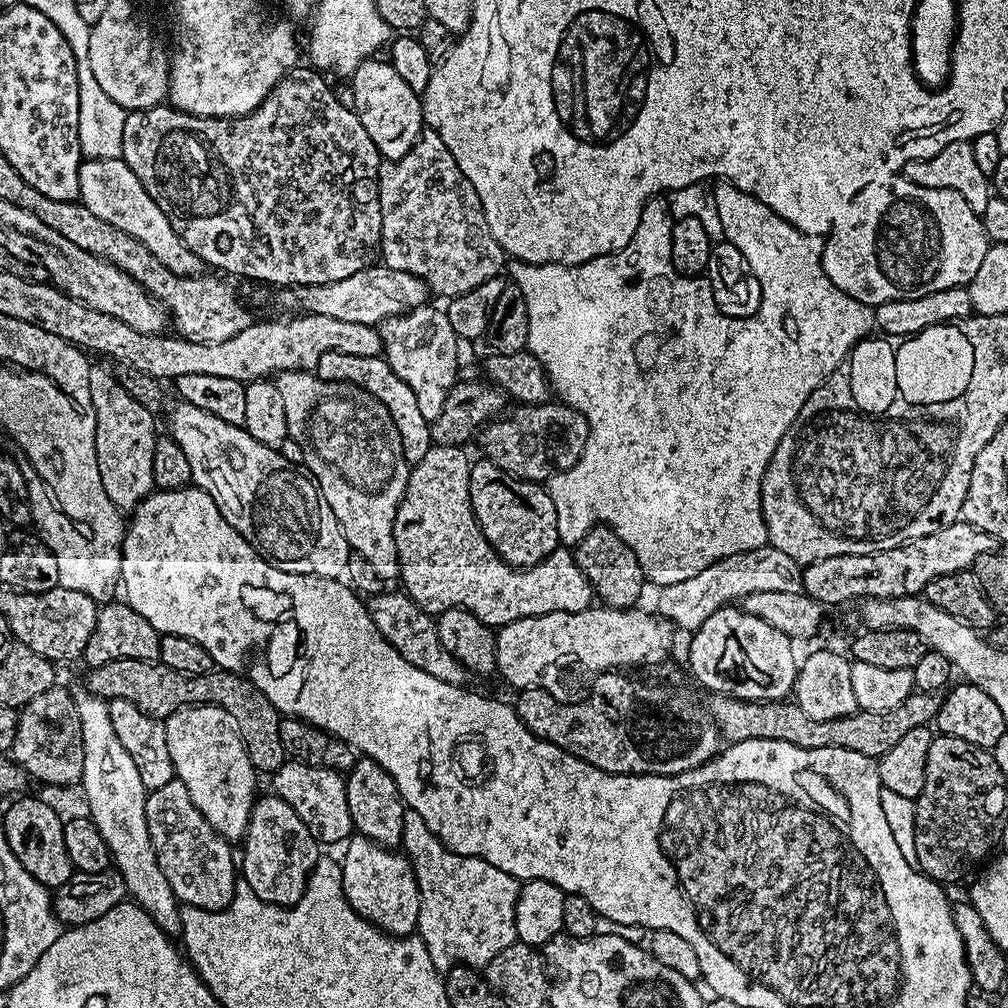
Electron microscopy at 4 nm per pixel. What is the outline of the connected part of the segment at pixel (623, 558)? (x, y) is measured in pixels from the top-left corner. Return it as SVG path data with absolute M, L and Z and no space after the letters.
M597 526L574 545L576 564L586 574L595 599L606 608L634 608L641 602L640 595L646 589L646 581L642 574L642 566L634 555L634 550L618 538L613 528Z

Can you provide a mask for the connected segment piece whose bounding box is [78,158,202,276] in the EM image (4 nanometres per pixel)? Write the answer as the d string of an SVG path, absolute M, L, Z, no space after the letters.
M123 158L114 160L85 159L80 166L79 203L85 204L91 212L98 214L110 226L118 226L118 230L126 230L130 238L138 238L150 254L164 266L170 266L179 276L194 276L201 271L202 261L180 240L179 234L170 226L170 218L158 210L158 202L146 194L146 186L138 182L138 174L126 166Z

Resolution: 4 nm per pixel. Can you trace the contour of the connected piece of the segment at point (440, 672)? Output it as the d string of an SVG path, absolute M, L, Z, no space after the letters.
M403 591L384 592L381 596L376 596L373 600L367 601L368 612L372 616L372 621L378 626L382 638L410 662L410 666L418 666L418 670L426 670L434 678L442 682L451 684L467 685L470 677L469 669L442 646L442 641L438 636L438 626L433 613L424 612L414 603Z

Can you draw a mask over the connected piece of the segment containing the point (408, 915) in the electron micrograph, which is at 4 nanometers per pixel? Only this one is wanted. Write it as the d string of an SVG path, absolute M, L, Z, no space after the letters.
M359 834L353 835L343 848L342 890L354 911L389 936L413 935L418 922L420 891L411 860L403 851L383 848Z

